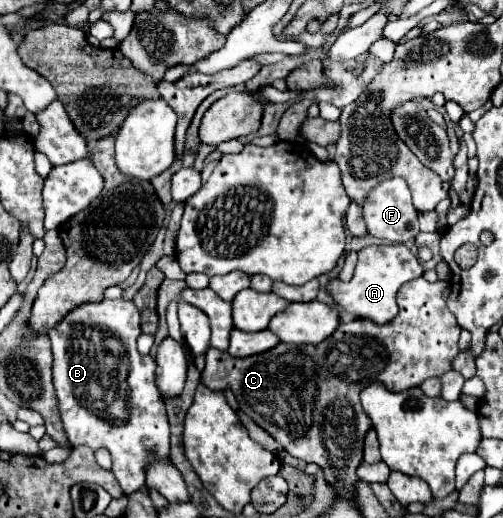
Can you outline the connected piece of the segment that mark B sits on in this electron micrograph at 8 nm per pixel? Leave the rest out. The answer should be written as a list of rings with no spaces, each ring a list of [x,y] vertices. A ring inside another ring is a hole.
[[[103,299],[99,303],[81,305],[49,331],[53,345],[53,385],[69,443],[73,447],[87,445],[93,451],[107,449],[113,457],[115,477],[125,495],[131,495],[143,487],[143,467],[149,459],[169,459],[169,423],[155,383],[155,361],[137,351],[135,341],[139,335],[139,311],[135,309],[133,301],[123,299]]]

